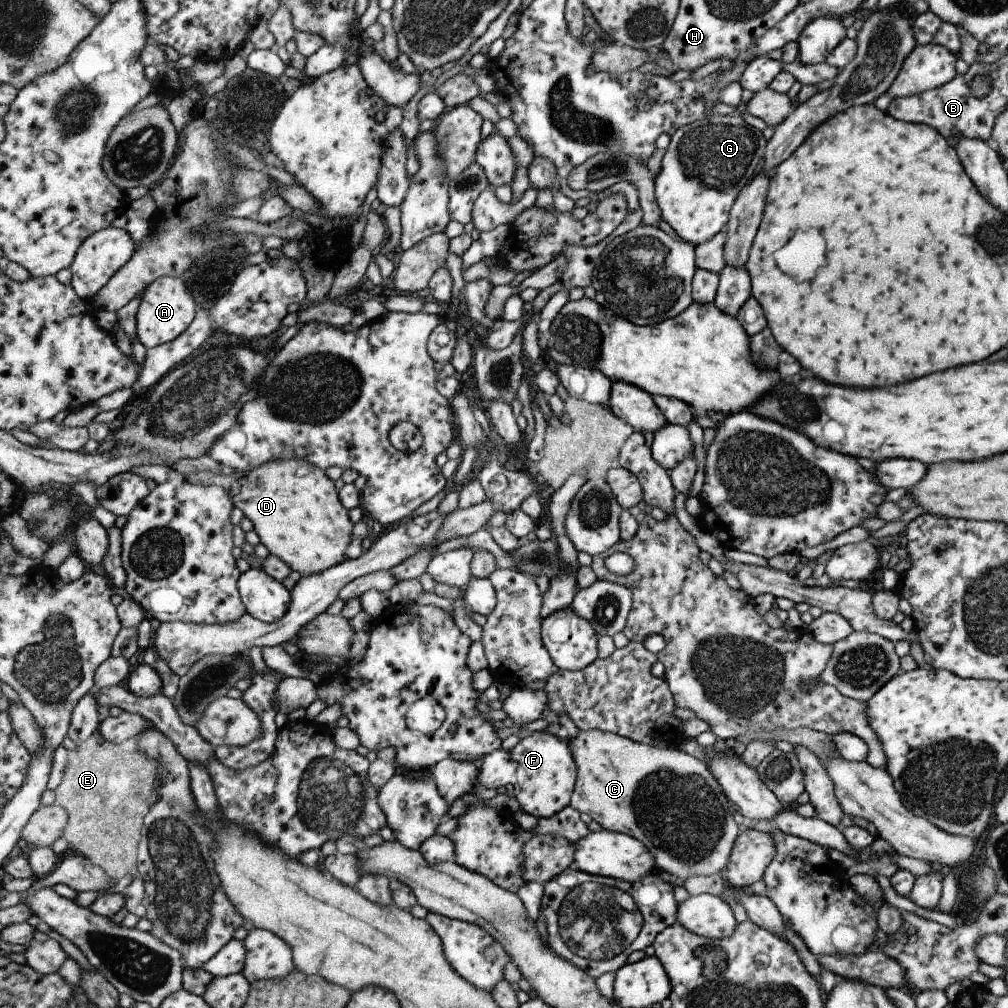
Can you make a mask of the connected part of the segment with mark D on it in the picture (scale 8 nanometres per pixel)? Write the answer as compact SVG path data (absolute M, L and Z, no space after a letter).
M287 458L271 460L250 472L236 471L233 474L221 472L201 472L191 474L189 482L204 486L221 486L232 496L236 508L239 508L251 523L254 531L270 553L281 558L293 571L302 577L320 574L347 561L347 550L353 541L356 524L349 518L349 510L340 502L340 490L335 482L327 476L325 470L313 466L307 458Z

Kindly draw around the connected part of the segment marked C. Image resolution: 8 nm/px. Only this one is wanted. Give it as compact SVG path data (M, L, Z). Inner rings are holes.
M596 730L585 732L578 731L575 738L567 739L572 754L576 760L576 785L575 791L572 794L569 806L577 813L587 814L591 820L595 821L604 830L621 832L627 834L630 838L635 838L645 846L645 850L651 854L653 858L653 866L657 872L667 872L676 878L686 879L693 876L711 876L712 874L721 874L727 866L729 854L735 844L740 831L738 825L735 824L732 818L734 805L728 801L723 795L721 786L717 780L709 773L703 761L699 761L685 752L680 752L677 748L671 749L668 747L658 748L658 746L650 746L644 743L628 740L627 738L619 737L617 734L609 734Z

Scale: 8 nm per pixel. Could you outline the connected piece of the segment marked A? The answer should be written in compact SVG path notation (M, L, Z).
M161 277L148 286L143 296L143 304L136 317L138 340L147 350L174 342L189 330L196 313L197 304L187 292L187 284L183 282L183 278Z

